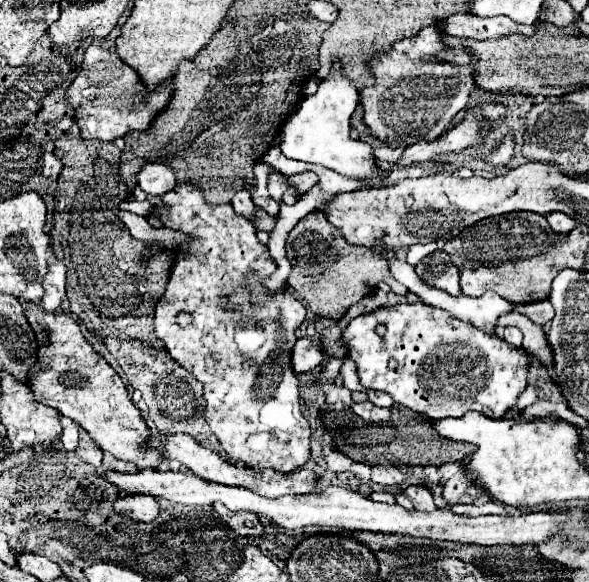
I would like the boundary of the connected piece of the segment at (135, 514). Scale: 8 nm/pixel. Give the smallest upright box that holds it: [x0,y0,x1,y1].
[113,494,159,522]

